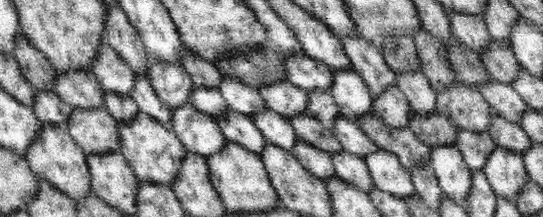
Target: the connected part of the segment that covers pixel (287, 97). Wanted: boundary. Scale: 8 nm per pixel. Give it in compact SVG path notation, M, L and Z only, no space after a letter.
M288 79L262 85L257 88L266 101L267 108L284 116L289 121L297 115L307 113L310 102L309 94L296 87Z

